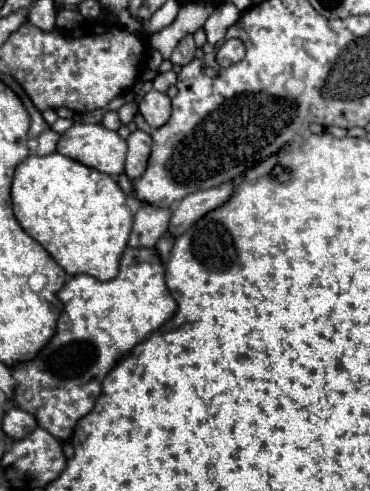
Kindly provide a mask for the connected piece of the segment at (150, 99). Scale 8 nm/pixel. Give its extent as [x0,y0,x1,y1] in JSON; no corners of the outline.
[139,90,171,128]

